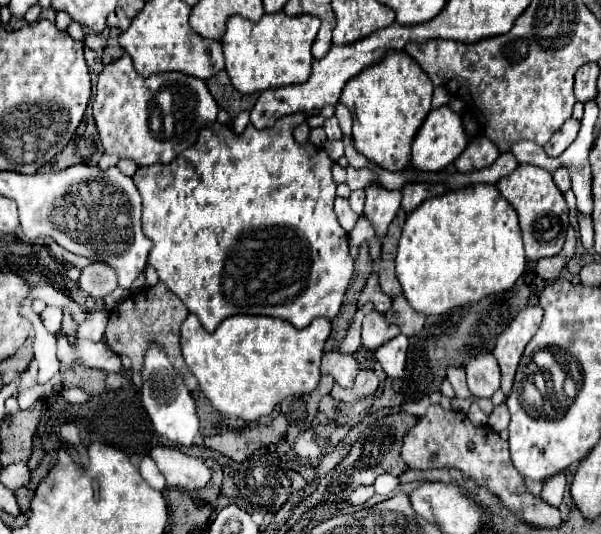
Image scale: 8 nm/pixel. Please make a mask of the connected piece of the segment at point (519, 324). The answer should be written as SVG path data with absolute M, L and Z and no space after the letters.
M540 305L522 309L516 315L516 319L508 325L508 329L498 337L498 341L496 341L494 349L492 349L492 355L498 359L498 365L502 369L502 385L500 385L500 389L506 395L512 389L514 373L516 373L518 361L520 361L520 357L524 353L524 347L534 337L540 321L542 321Z

